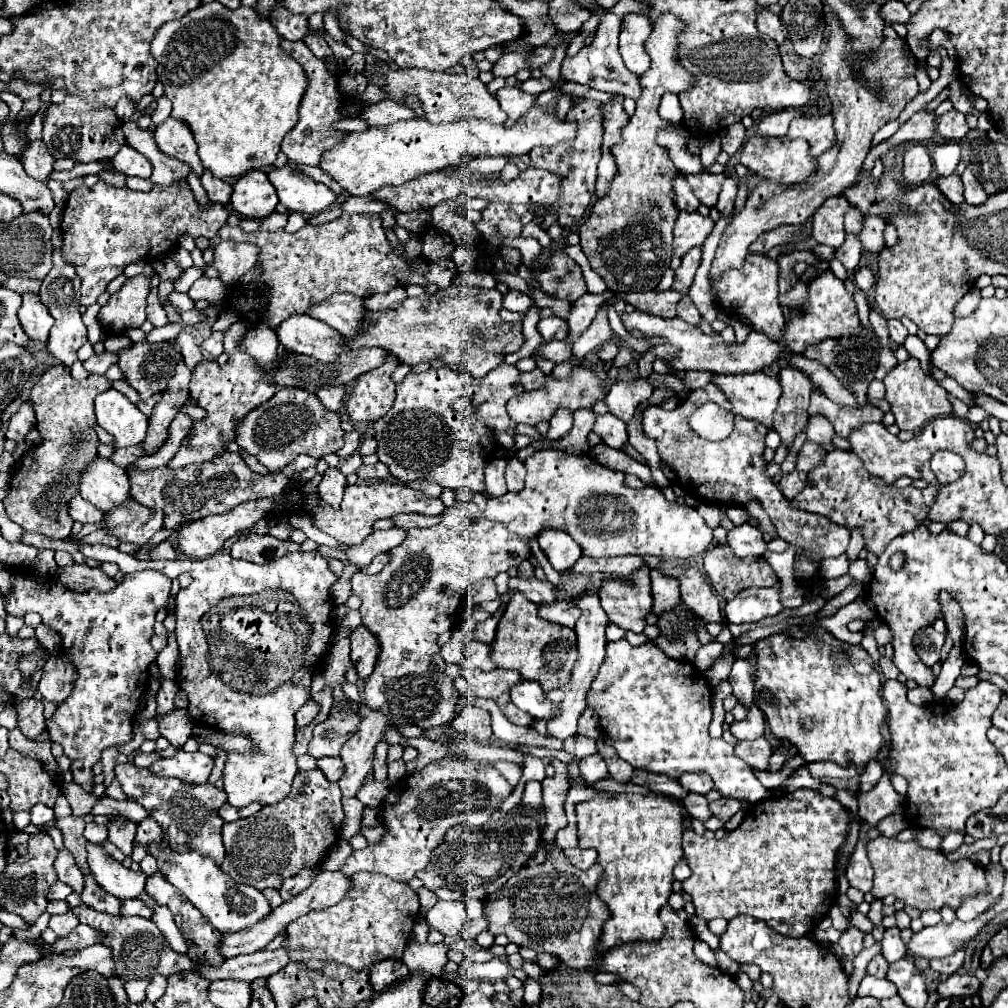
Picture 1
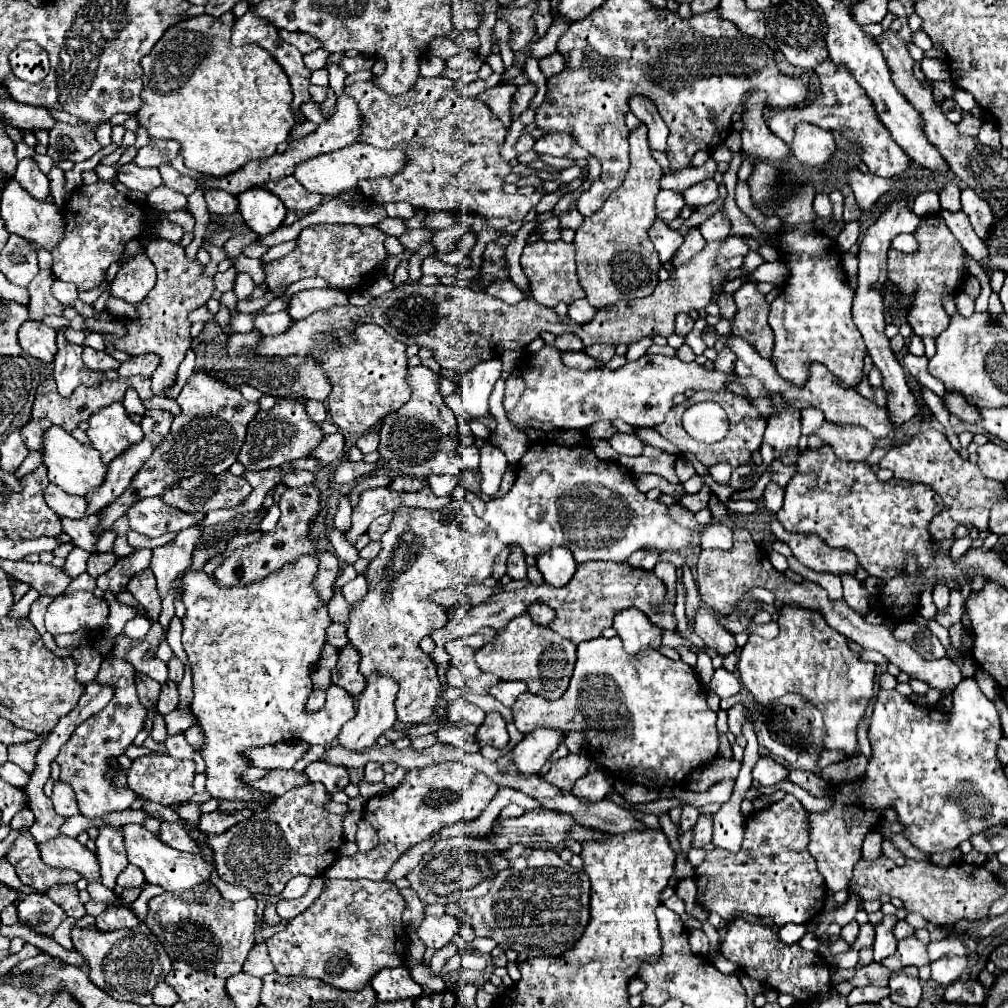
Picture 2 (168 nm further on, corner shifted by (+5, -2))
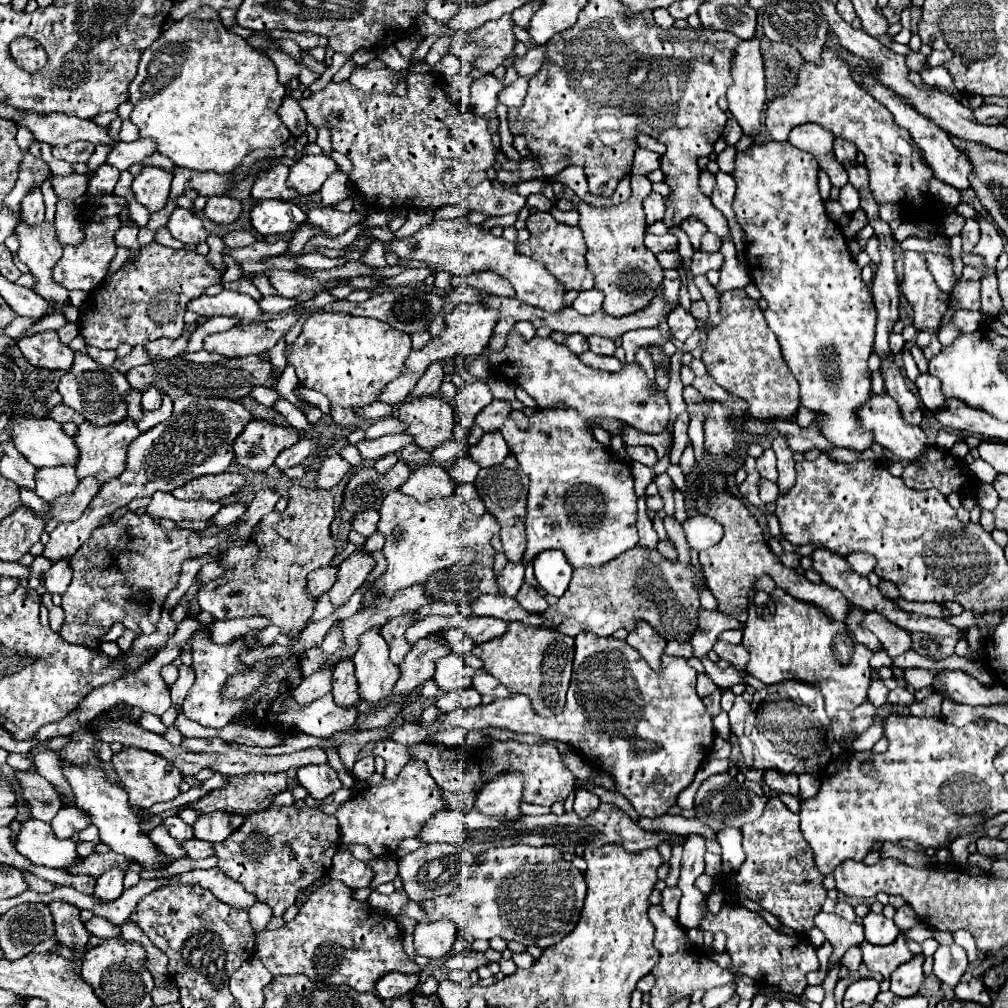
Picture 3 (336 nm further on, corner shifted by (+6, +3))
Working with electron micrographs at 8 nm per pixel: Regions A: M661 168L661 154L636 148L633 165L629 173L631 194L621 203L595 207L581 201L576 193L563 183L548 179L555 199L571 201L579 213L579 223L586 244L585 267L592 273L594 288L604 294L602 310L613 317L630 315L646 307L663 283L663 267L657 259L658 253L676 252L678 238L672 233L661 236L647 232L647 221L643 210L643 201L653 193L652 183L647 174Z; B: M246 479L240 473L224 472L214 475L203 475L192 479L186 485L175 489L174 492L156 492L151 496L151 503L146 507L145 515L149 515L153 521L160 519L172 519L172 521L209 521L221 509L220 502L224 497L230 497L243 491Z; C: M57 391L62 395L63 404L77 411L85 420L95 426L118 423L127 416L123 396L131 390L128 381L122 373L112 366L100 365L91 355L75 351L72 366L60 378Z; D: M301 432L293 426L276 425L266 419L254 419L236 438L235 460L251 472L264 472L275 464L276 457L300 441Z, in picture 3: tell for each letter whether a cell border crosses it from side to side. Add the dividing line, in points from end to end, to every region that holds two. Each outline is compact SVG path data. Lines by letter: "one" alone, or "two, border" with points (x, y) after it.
A: two, border (646, 231), (643, 242), (657, 255)
B: two, border (173, 492), (179, 499), (205, 499), (218, 502)
C: one
D: one

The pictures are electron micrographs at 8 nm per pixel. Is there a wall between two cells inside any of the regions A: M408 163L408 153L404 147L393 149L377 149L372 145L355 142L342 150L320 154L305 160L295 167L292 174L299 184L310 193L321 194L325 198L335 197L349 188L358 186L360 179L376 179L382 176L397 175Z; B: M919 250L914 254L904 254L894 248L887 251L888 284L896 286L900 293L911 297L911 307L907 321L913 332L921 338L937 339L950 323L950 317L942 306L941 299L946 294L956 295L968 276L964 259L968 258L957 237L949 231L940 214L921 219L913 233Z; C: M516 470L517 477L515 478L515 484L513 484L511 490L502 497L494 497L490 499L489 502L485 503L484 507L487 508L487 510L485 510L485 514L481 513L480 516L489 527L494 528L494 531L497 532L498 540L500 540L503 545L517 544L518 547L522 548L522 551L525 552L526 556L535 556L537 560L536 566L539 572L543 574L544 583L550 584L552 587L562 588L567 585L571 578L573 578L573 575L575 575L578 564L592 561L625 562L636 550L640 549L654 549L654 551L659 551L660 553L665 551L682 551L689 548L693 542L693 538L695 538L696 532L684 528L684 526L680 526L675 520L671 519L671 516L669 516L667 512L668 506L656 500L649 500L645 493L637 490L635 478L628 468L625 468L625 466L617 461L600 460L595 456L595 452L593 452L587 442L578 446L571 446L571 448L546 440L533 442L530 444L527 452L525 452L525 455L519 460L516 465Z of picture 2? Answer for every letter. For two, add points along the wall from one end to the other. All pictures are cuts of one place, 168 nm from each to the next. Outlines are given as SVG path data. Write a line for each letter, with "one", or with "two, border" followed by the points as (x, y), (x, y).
A: one
B: one
C: two, border (536, 557), (540, 553), (562, 545), (570, 551), (572, 558), (577, 564)

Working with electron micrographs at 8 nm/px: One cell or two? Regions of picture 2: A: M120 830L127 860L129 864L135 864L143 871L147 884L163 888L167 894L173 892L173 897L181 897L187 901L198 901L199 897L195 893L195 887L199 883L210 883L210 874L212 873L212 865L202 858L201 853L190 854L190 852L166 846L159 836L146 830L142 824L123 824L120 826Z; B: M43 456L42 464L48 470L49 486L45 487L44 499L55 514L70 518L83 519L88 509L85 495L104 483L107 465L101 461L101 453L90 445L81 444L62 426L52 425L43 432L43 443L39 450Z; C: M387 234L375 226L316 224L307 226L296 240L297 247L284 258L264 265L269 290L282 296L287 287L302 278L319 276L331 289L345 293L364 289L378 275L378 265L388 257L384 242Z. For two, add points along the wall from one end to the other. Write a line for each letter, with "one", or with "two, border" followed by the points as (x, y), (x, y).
A: one
B: two, border (50, 483), (56, 484), (69, 493), (84, 497)
C: one

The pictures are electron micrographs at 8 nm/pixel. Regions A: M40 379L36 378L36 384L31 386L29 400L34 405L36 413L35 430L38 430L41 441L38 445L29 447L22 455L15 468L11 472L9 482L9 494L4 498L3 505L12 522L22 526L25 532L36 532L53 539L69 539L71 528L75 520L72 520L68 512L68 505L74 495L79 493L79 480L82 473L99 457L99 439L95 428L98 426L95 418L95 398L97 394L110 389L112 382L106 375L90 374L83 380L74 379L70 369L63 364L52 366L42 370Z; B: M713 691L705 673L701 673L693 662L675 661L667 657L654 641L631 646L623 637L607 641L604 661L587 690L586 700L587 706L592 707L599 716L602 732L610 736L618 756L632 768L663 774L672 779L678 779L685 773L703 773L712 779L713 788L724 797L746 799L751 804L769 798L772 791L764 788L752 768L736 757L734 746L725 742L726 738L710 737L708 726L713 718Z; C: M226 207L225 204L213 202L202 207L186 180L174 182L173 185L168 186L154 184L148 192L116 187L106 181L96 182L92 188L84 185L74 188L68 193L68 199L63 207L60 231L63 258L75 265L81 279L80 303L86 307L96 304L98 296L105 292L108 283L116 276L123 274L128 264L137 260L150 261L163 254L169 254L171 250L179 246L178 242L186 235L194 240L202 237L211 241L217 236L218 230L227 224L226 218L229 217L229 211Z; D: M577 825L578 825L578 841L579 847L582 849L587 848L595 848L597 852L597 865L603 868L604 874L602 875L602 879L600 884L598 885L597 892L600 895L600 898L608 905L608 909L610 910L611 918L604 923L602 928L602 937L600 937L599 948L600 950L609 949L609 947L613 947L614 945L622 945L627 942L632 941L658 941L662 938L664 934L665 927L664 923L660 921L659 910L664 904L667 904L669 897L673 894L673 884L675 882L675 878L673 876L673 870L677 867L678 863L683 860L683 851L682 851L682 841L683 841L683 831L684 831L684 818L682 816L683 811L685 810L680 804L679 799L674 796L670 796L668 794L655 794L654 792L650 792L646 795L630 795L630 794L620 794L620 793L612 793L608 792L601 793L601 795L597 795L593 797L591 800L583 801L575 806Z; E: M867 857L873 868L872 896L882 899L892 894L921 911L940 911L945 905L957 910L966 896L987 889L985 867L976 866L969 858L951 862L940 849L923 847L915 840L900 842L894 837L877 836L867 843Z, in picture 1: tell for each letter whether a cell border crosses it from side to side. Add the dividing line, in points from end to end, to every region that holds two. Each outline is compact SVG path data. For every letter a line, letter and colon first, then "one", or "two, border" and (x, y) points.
A: one
B: one
C: one
D: one
E: one

